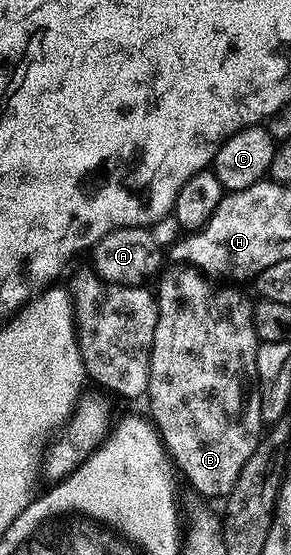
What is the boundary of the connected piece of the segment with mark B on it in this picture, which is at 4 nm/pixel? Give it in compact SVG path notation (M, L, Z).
M185 265L167 266L157 276L157 283L158 320L150 350L150 380L146 390L150 399L148 415L181 478L186 478L200 494L221 500L236 485L252 453L259 450L264 428L256 369L260 340L254 328L252 303L234 288L237 286L211 281L201 271Z

